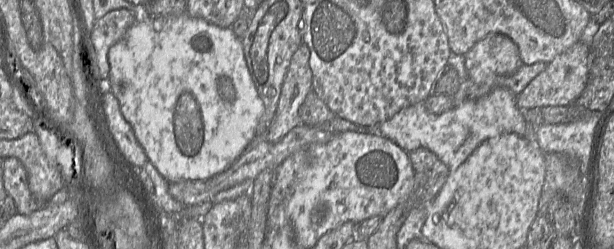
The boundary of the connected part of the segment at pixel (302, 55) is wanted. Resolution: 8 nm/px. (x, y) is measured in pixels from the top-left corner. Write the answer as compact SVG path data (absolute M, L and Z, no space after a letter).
M302 43L291 58L275 115L265 132L265 138L270 142L280 141L300 124L300 107L312 90L309 57L310 50Z

